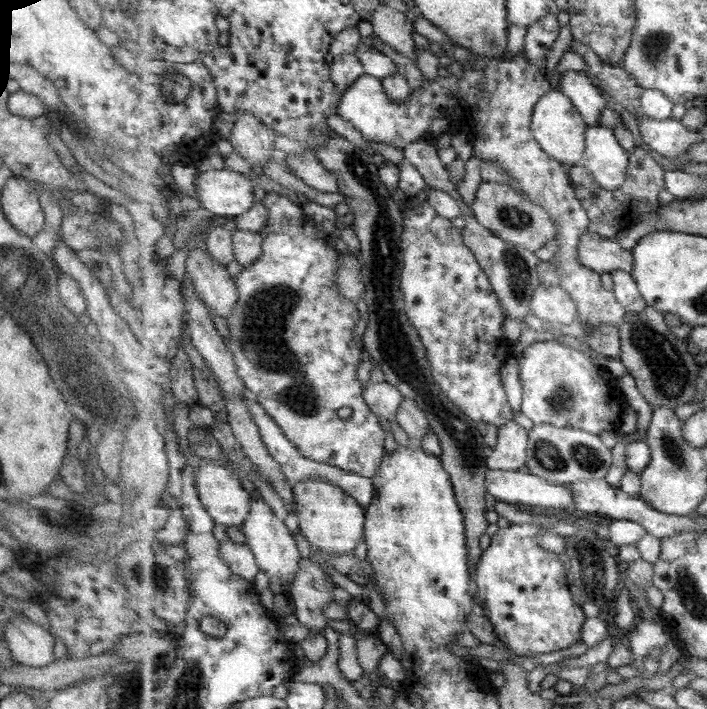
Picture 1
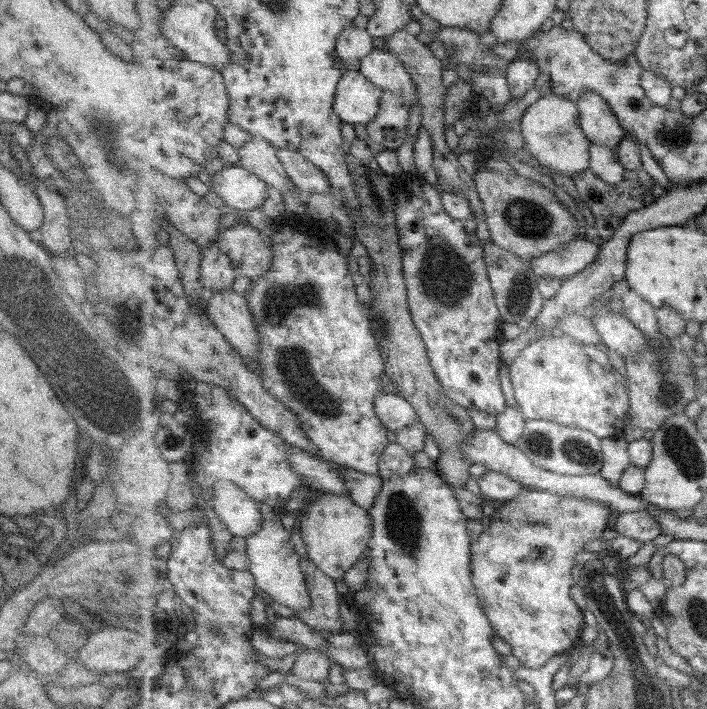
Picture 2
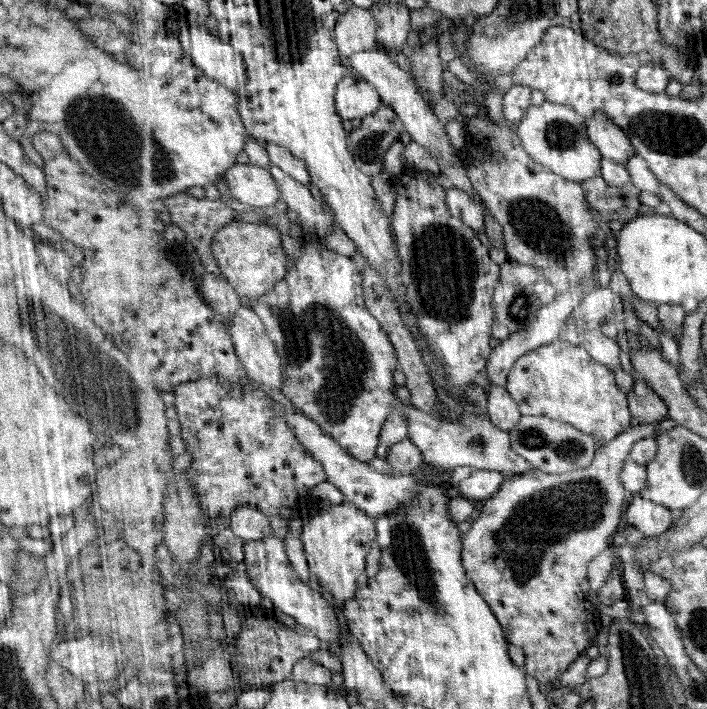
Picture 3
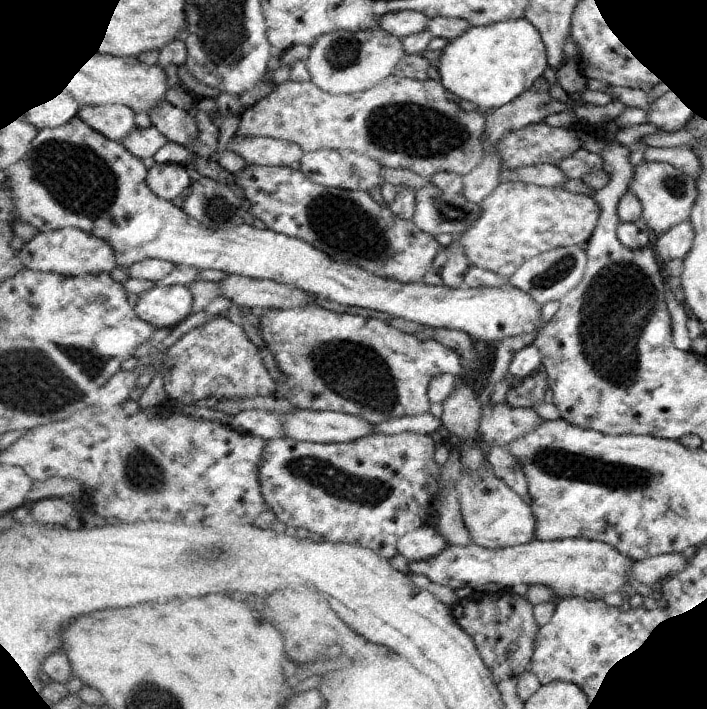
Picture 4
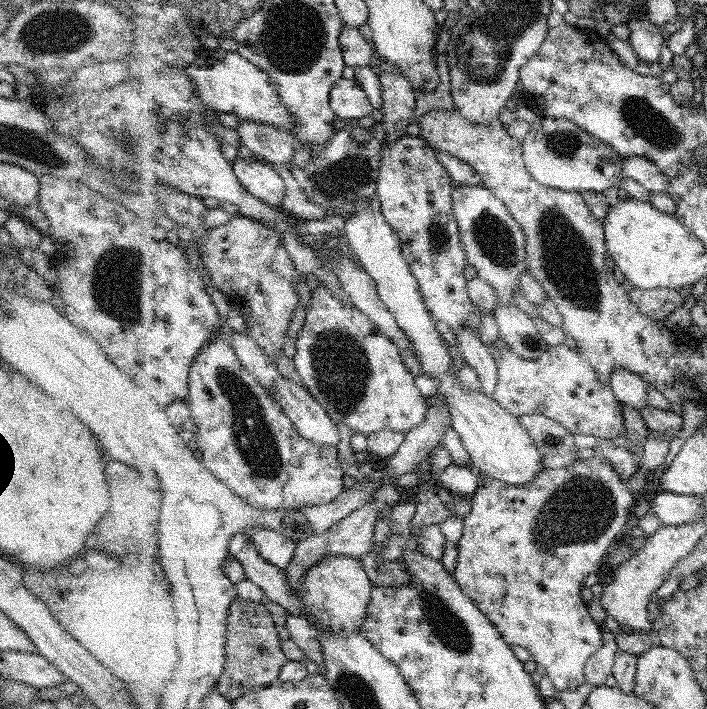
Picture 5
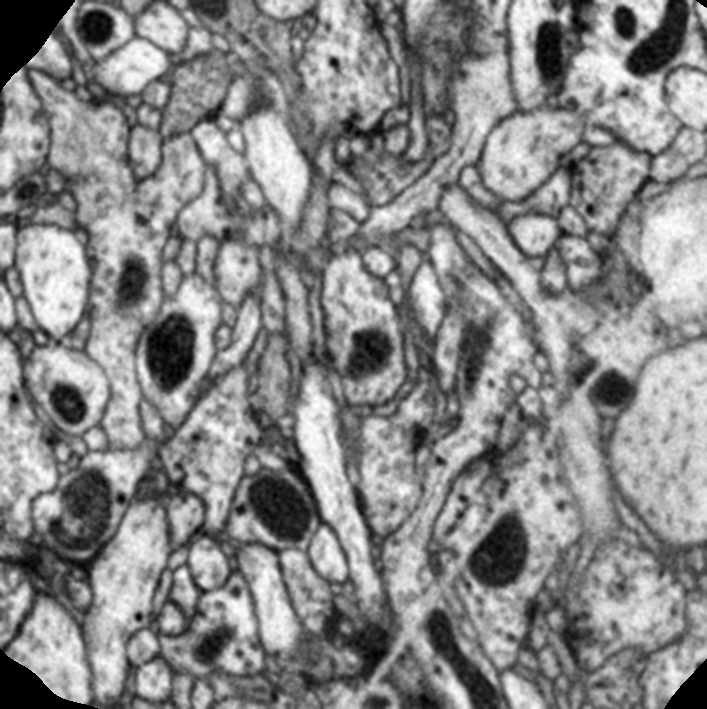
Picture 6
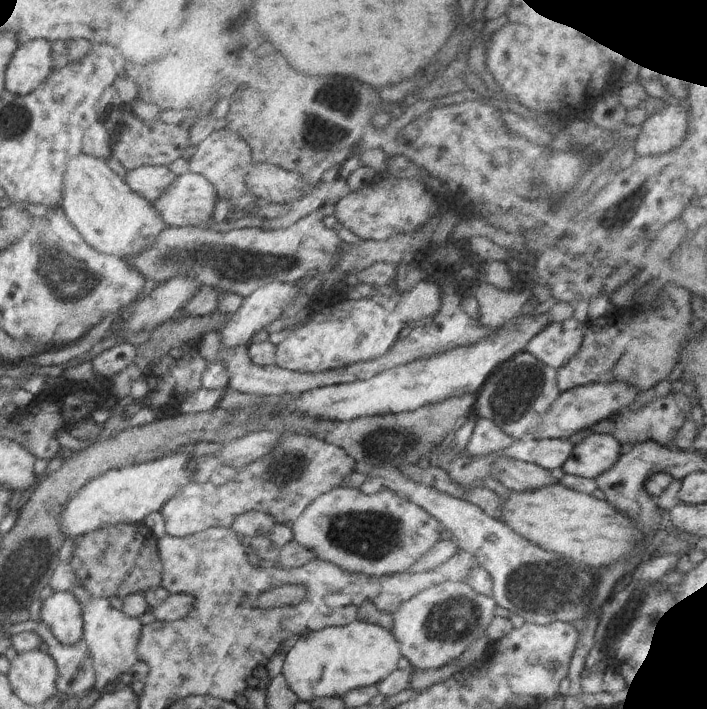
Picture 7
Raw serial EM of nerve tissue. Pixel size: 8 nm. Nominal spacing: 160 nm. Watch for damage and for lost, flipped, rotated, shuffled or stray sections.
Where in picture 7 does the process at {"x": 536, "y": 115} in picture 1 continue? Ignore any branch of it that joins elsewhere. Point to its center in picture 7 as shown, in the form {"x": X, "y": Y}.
{"x": 433, "y": 628}

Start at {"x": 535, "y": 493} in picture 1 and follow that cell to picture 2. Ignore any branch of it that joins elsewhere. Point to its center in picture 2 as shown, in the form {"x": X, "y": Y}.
{"x": 494, "y": 485}

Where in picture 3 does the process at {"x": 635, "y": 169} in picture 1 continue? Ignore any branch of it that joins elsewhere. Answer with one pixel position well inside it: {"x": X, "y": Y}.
{"x": 620, "y": 206}

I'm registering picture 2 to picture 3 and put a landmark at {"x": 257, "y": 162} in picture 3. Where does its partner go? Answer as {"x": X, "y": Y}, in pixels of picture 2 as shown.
{"x": 257, "y": 162}

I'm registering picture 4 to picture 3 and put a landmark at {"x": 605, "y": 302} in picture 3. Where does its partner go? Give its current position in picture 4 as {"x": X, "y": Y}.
{"x": 489, "y": 136}

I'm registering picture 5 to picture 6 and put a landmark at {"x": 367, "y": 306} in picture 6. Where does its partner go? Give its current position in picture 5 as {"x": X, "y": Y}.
{"x": 371, "y": 402}

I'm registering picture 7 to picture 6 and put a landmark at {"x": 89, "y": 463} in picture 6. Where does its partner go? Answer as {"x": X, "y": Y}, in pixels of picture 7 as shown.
{"x": 509, "y": 594}

